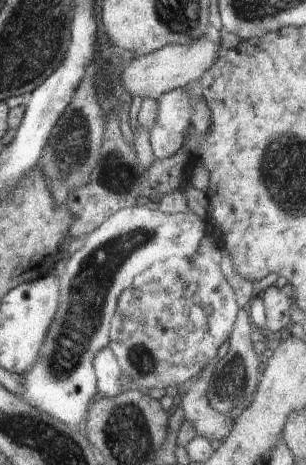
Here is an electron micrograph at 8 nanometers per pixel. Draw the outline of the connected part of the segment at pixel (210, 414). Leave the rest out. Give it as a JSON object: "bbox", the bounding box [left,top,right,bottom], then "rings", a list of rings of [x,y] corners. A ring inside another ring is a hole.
{"bbox":[176,365,234,441],"rings":[[[213,365],[206,366],[206,369],[186,388],[182,389],[176,405],[184,411],[185,419],[192,423],[194,433],[208,441],[224,440],[232,427],[234,421],[230,413],[218,413],[208,403],[208,385],[213,382]]]}

